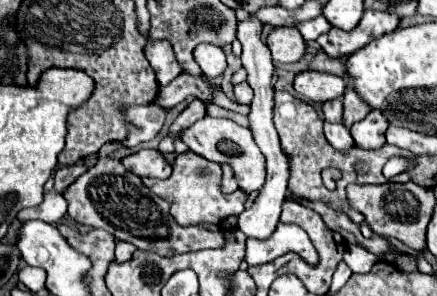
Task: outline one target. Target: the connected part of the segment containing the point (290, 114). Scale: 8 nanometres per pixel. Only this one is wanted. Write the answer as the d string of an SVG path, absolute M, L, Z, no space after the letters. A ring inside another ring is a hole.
M276 93L274 95L274 125L282 137L282 149L288 155L288 163L290 163L290 181L288 181L288 191L302 197L302 199L310 199L310 201L322 201L322 203L330 203L332 209L344 211L354 223L362 223L364 217L352 209L348 205L346 199L346 185L350 183L386 183L386 177L382 175L382 167L390 157L404 157L402 149L396 149L394 145L384 145L378 151L364 151L364 149L356 149L352 147L348 153L340 153L336 149L332 149L332 145L326 141L322 125L324 121L318 117L316 109L298 99L292 97L290 93ZM356 165L362 165L362 171L356 169ZM326 167L336 167L342 171L342 179L338 181L334 191L328 191L320 179L320 171Z

